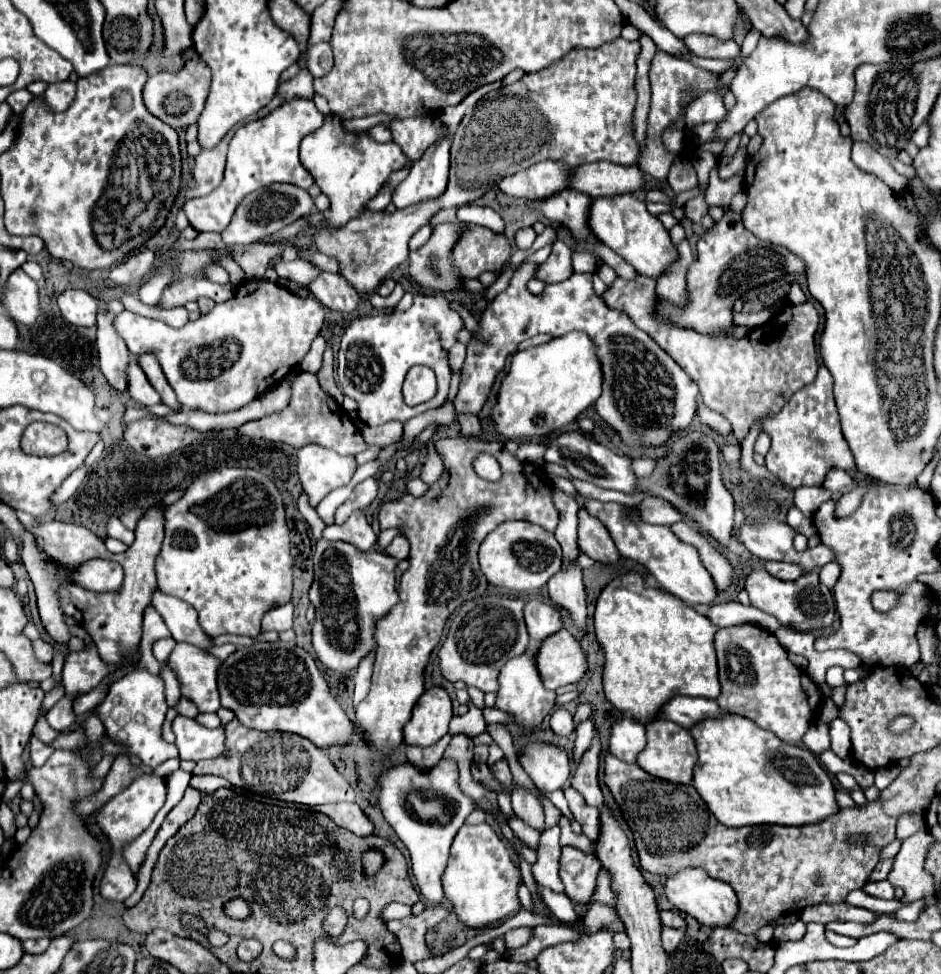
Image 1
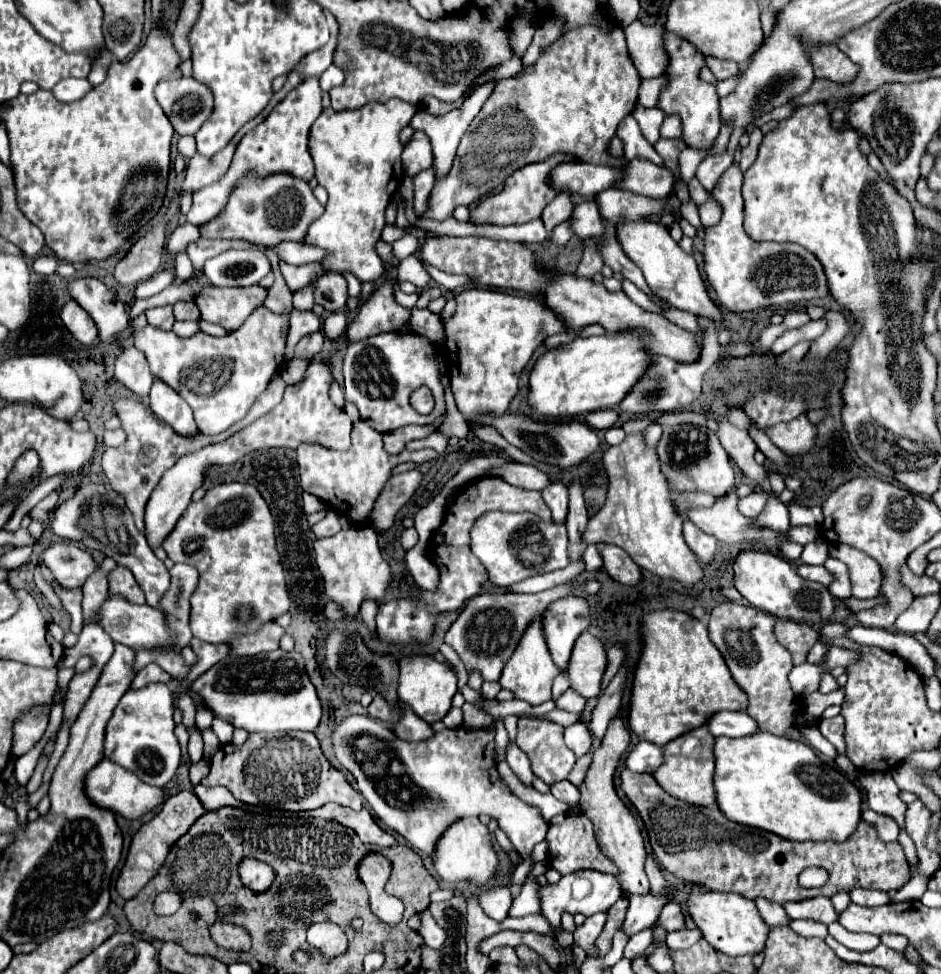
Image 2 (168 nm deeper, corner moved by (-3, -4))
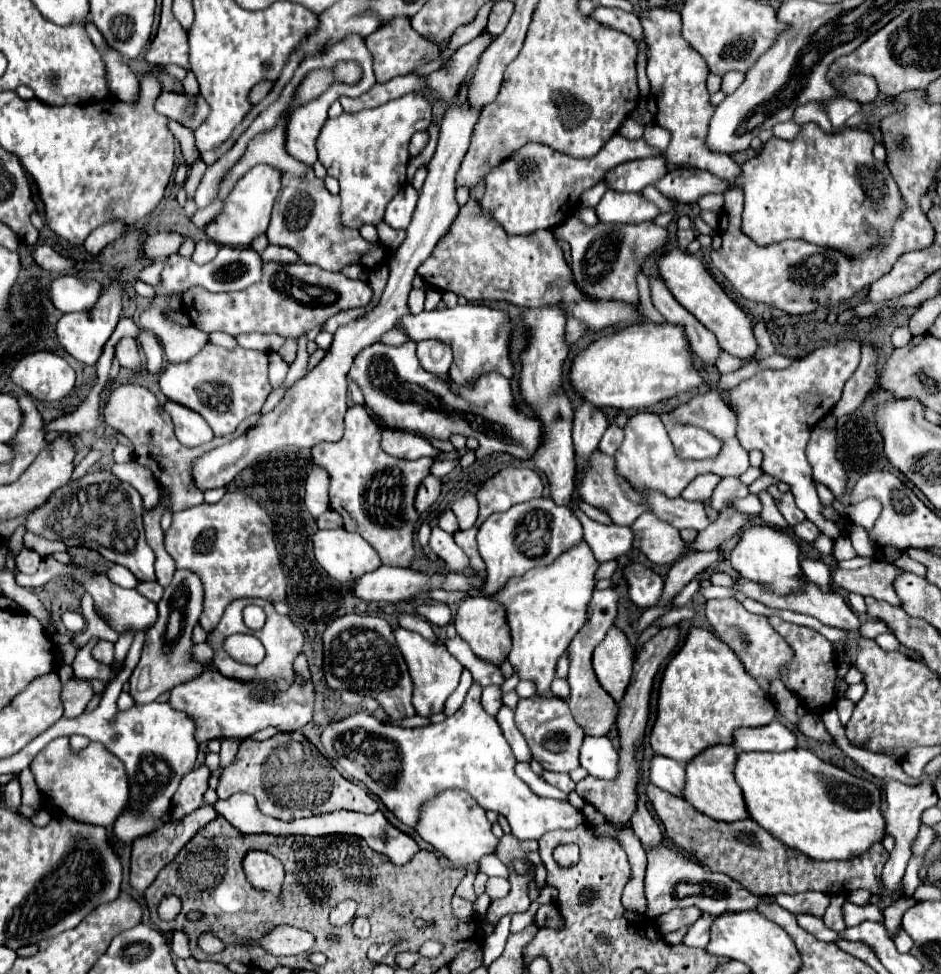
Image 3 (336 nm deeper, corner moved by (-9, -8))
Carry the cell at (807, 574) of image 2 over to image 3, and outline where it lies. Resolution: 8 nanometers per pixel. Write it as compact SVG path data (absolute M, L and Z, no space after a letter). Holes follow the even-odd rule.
M875 561L867 567L847 571L847 569L837 569L833 573L833 581L837 587L847 589L851 593L859 595L871 595L879 601L887 601L889 605L901 607L901 599L897 597L893 589L893 581L901 575L903 571L889 563L889 561Z

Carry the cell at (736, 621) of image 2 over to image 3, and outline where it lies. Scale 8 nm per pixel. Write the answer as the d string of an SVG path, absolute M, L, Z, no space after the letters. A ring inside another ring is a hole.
M727 597L727 599L711 599L705 603L705 615L717 637L727 643L735 655L741 659L745 669L757 677L757 679L767 679L771 681L773 677L779 675L779 667L785 665L791 657L793 651L785 643L785 639L769 625L765 615L753 615L749 613L737 599Z

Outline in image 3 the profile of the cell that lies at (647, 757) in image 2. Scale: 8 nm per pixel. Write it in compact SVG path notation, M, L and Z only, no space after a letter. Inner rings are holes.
M655 755L651 759L651 769L649 769L649 777L651 783L657 785L659 789L675 795L675 797L683 797L683 785L685 785L685 765L673 761L673 759L665 759L661 755Z

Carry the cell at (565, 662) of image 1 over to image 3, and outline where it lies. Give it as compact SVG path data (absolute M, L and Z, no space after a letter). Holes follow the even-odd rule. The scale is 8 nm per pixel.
M611 627L605 641L593 653L593 669L607 693L621 701L633 673L635 647L619 627Z

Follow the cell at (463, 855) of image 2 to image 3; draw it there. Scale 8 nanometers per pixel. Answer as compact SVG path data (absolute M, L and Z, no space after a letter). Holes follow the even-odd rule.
M445 789L423 803L415 831L443 853L453 867L467 867L477 863L485 853L495 851L499 839L491 833L491 823L485 817L485 809L461 789Z

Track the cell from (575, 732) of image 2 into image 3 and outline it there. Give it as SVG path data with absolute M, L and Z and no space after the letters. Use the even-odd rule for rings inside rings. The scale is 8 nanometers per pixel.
M585 737L581 747L581 767L597 779L617 779L619 775L619 749L607 737Z

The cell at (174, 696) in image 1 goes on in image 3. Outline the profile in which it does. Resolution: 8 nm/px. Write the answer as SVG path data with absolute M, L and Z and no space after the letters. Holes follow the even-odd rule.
M199 765L197 769L193 769L183 777L171 801L171 821L181 821L203 805L207 781L209 781L209 769L205 769L205 765Z

